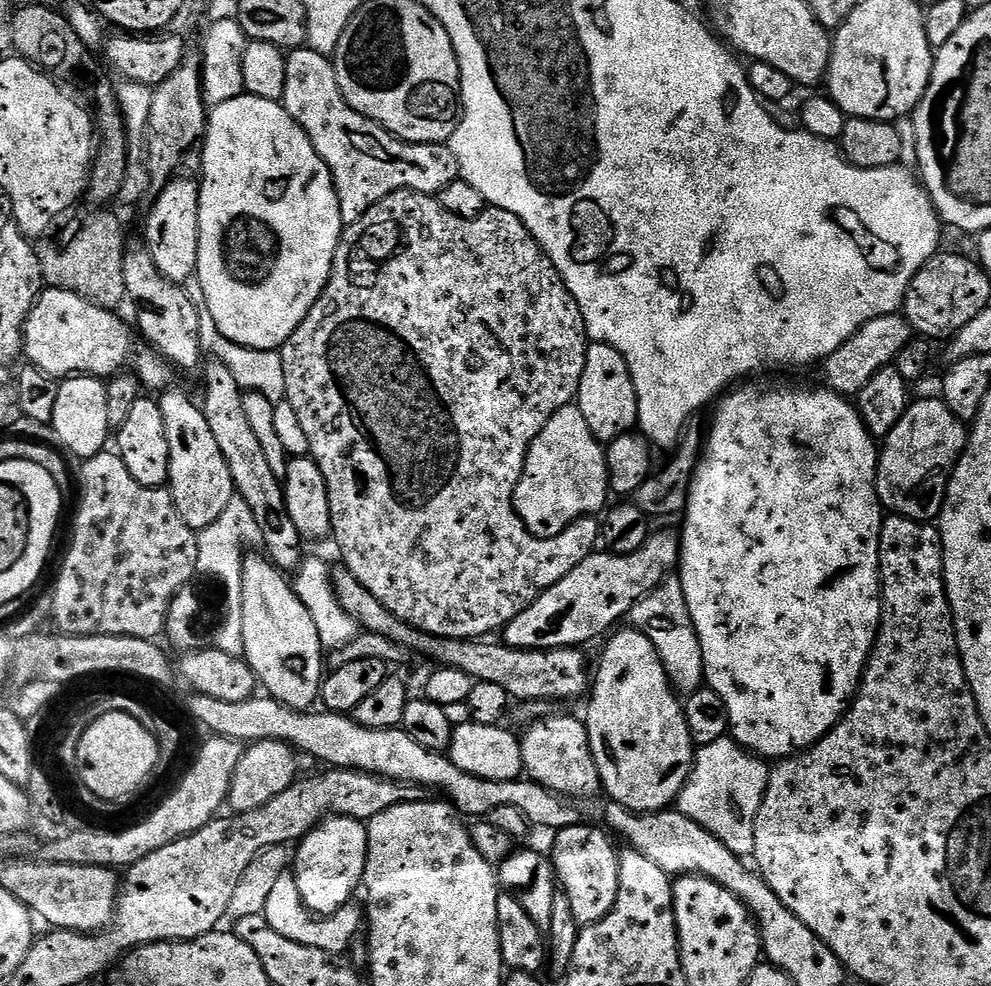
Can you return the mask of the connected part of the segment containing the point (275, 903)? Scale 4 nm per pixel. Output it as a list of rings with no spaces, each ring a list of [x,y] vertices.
[[[286,874],[278,878],[272,887],[269,900],[266,901],[264,918],[274,930],[293,942],[302,943],[304,946],[314,946],[319,949],[337,953],[347,953],[357,943],[356,935],[362,932],[362,912],[355,908],[355,903],[350,902],[342,906],[332,916],[318,916],[308,909],[298,892],[298,882],[295,875]]]

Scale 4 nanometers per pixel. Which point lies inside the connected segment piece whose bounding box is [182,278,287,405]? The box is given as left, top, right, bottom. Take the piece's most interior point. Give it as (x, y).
(263, 372)

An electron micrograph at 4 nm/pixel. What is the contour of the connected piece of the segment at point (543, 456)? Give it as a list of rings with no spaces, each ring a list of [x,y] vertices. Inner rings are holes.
[[[579,403],[562,406],[562,410],[558,410],[558,414],[554,414],[554,418],[546,422],[546,426],[542,426],[538,438],[534,438],[534,442],[528,447],[528,457],[524,460],[524,469],[512,499],[517,514],[528,527],[530,534],[542,538],[557,536],[575,520],[581,520],[583,516],[595,517],[605,511],[609,503],[608,496],[610,497],[605,451],[605,445],[596,440],[594,434],[590,434],[590,425],[582,415]]]

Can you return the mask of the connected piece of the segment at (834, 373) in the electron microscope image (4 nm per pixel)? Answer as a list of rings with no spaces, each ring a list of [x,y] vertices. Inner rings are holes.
[[[903,314],[874,318],[863,324],[842,346],[838,346],[834,354],[824,359],[823,383],[839,396],[855,398],[860,395],[862,386],[866,386],[866,382],[870,382],[870,378],[878,374],[878,370],[895,365],[898,354],[902,354],[902,350],[912,339],[914,339],[912,327]]]

